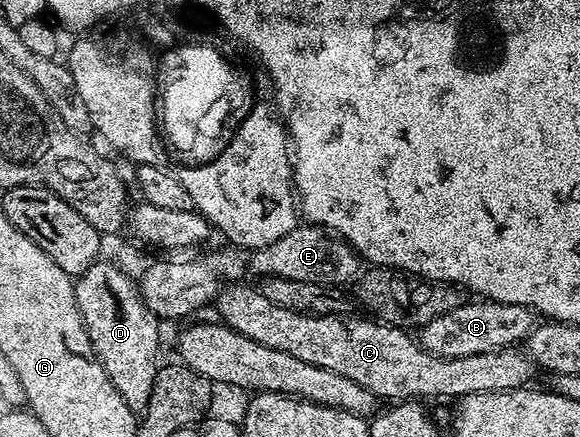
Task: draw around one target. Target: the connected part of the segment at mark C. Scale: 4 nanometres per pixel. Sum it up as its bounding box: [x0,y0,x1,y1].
[214,282,536,401]

